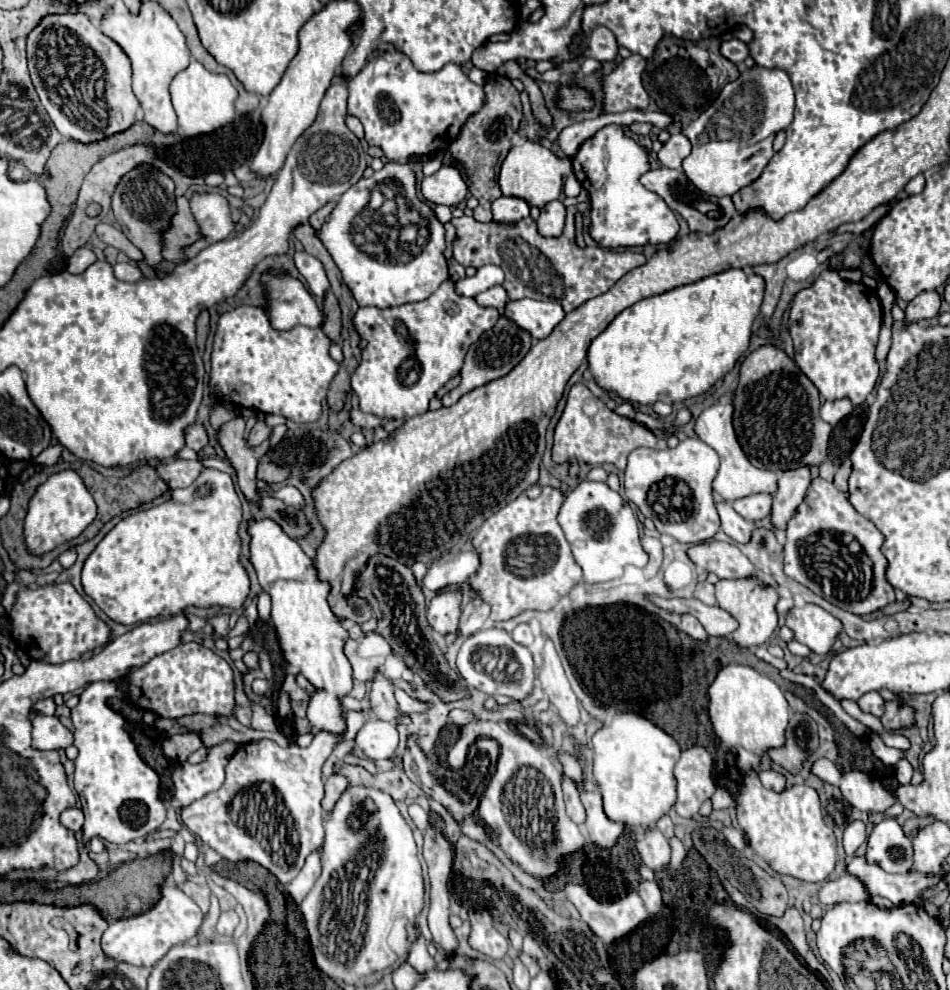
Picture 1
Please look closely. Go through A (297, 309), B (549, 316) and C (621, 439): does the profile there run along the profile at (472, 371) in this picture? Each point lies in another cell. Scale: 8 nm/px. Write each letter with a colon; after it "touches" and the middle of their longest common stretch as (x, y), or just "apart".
A: apart
B: touches (518, 326)
C: apart

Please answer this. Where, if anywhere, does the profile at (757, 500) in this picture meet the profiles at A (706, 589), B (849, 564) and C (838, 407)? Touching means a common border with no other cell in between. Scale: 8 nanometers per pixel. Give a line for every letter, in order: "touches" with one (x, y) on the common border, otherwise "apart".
A: apart
B: apart
C: apart

